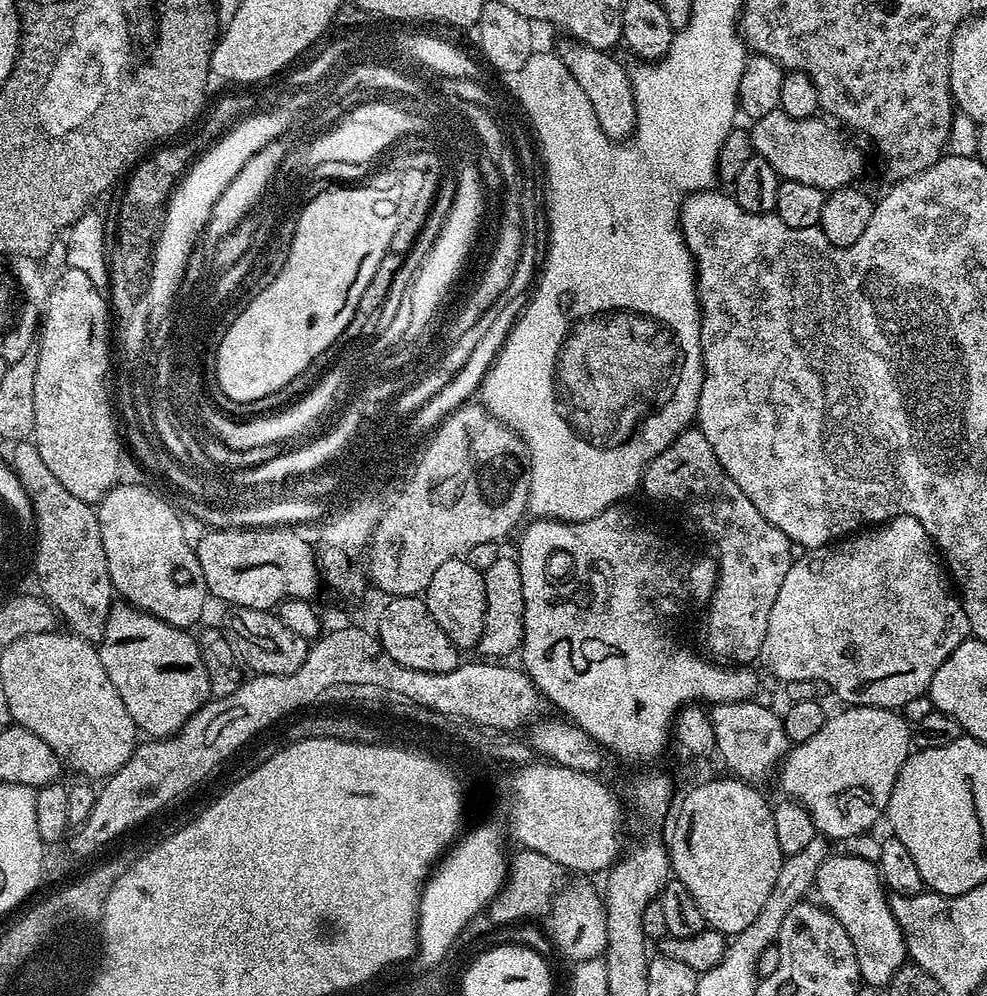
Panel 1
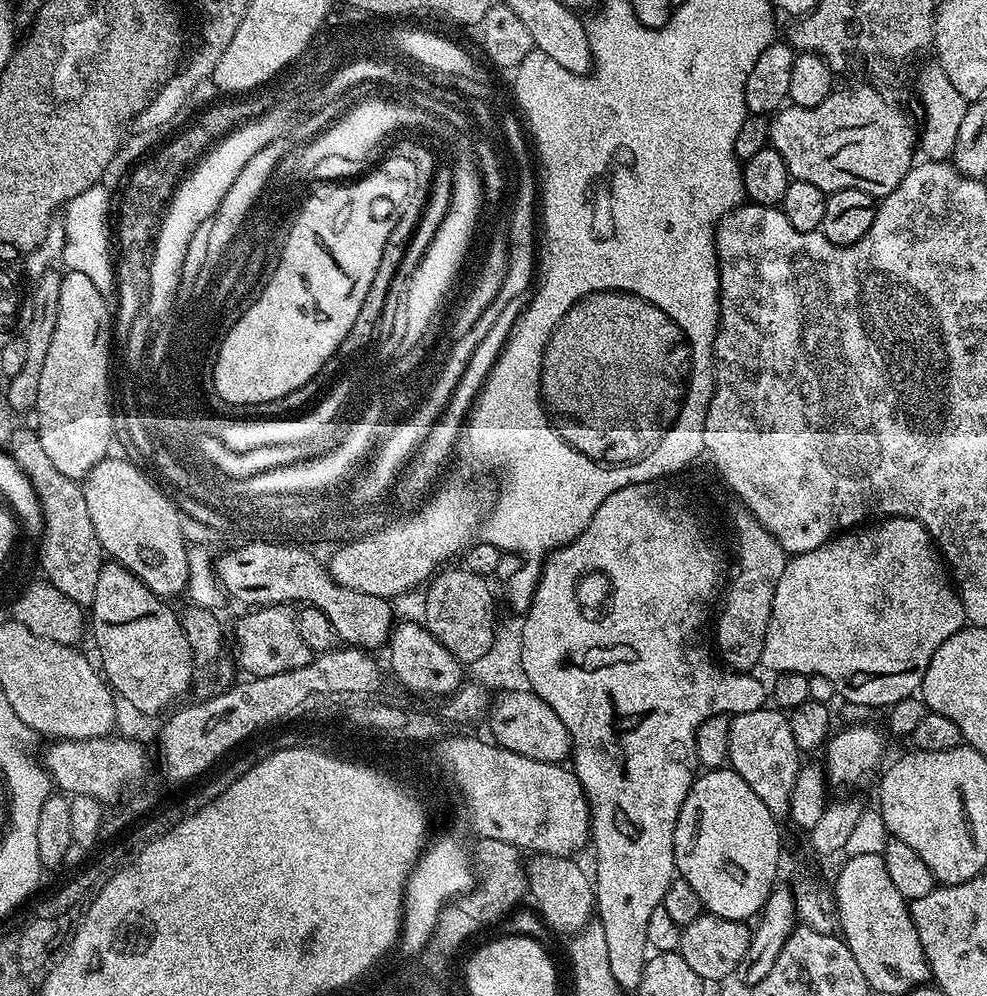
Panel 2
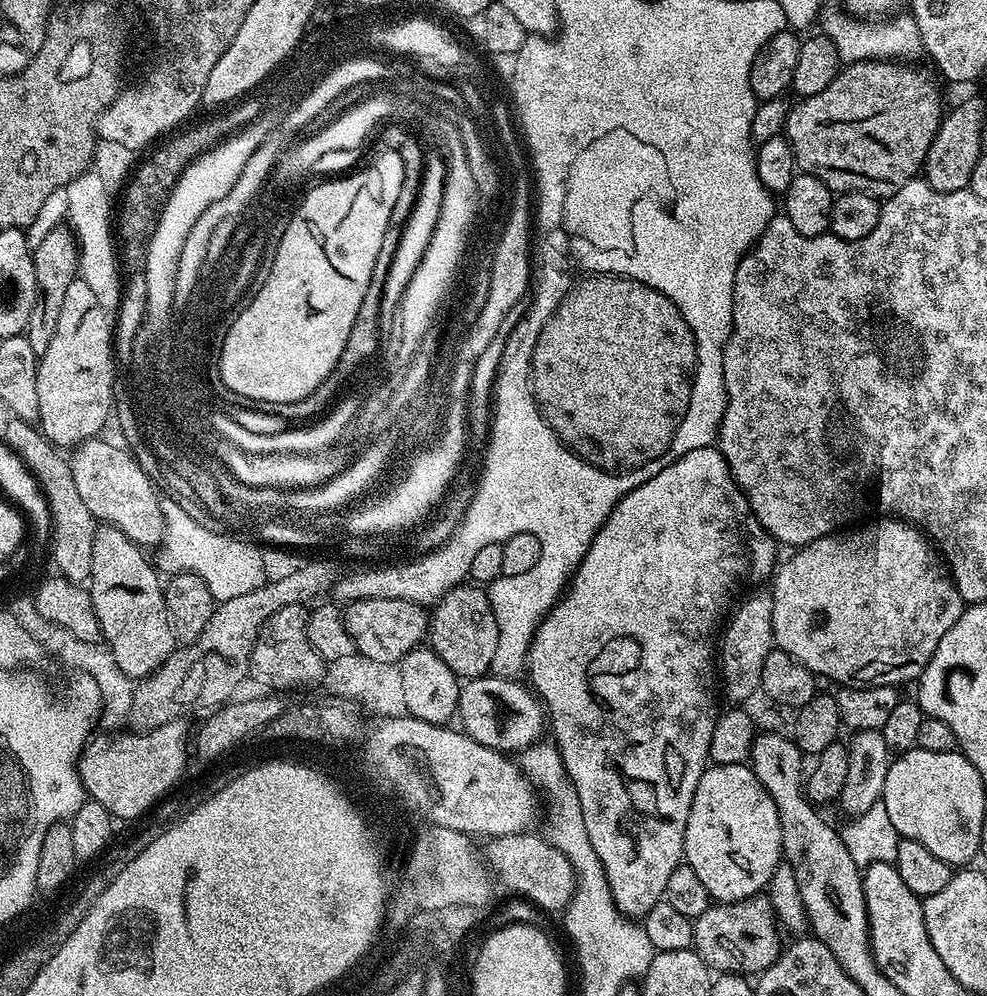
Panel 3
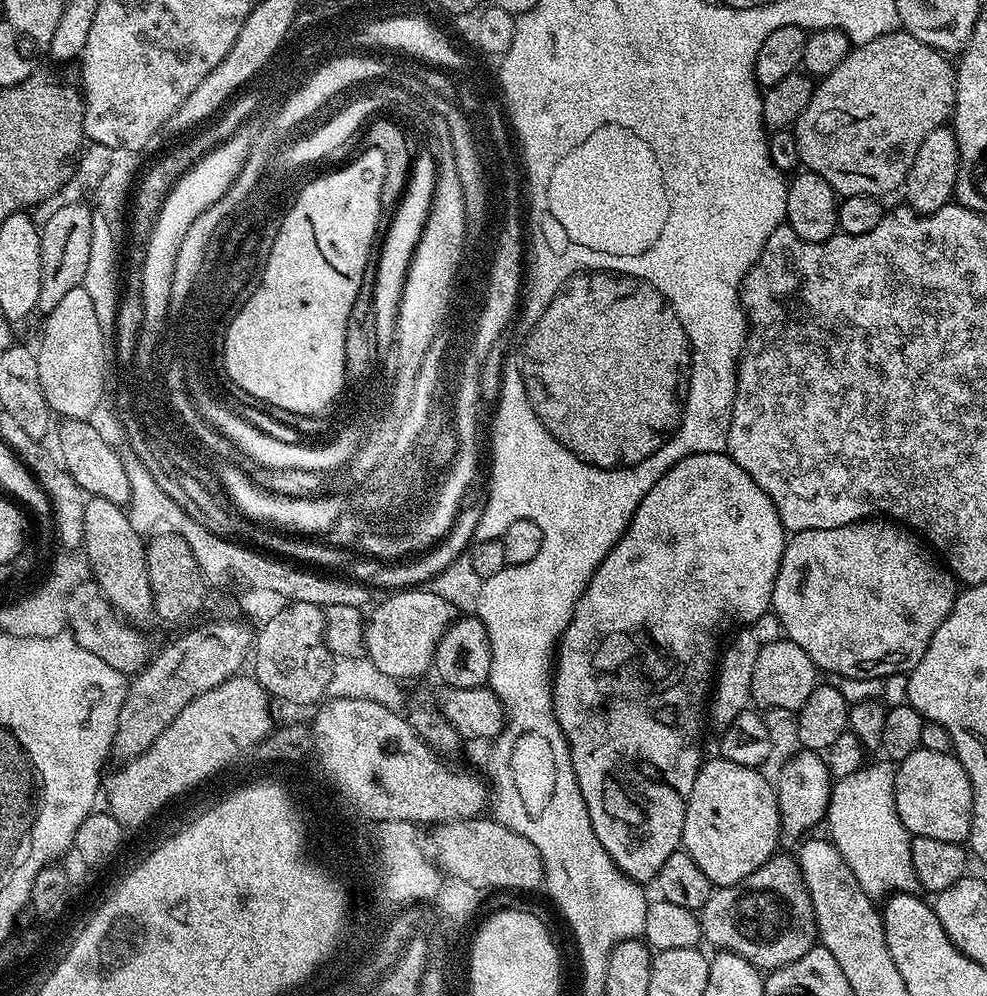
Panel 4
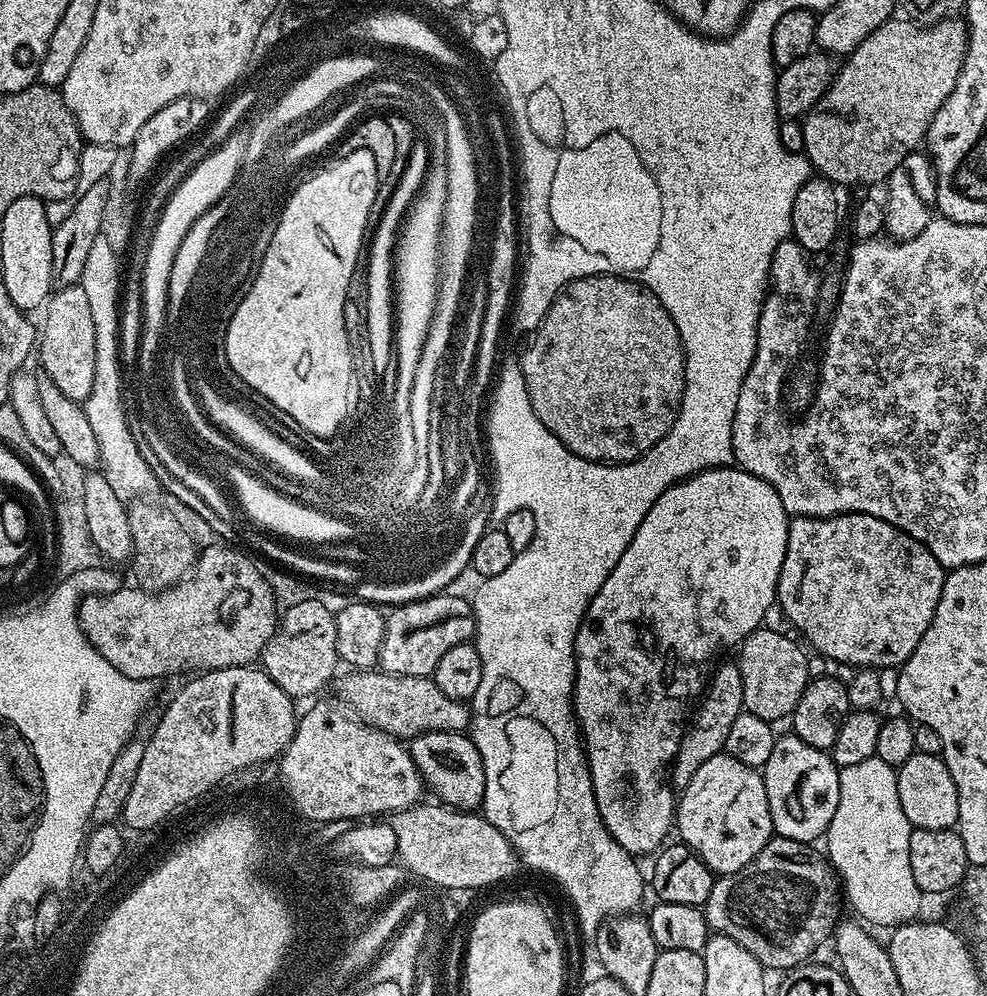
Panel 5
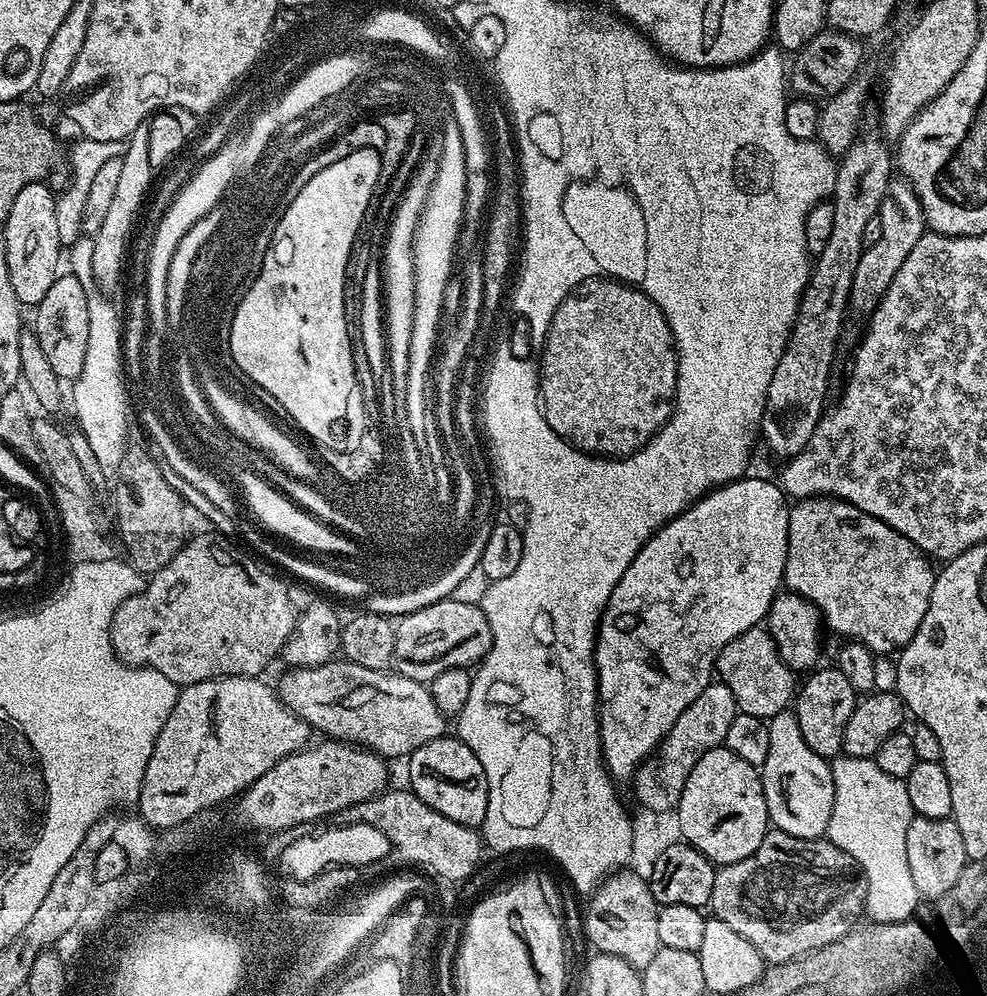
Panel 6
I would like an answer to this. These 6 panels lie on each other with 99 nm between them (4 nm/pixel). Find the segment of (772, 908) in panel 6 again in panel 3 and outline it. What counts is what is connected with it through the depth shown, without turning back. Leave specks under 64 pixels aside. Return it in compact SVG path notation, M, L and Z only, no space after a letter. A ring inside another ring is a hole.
M757 894L733 904L716 902L695 917L692 929L694 951L708 963L713 973L759 974L779 958L782 943L780 932L776 929L776 912L766 897Z

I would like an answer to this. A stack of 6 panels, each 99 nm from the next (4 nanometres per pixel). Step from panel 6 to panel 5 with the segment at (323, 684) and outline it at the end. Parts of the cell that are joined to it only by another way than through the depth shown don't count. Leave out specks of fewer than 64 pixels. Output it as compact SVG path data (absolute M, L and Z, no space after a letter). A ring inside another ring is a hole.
M356 670L350 675L353 676L348 676L344 680L344 696L349 704L347 707L372 728L382 730L404 742L411 741L412 737L420 736L424 732L467 733L469 731L469 705L462 700L446 698L446 694L438 690L431 676L395 676L383 670Z

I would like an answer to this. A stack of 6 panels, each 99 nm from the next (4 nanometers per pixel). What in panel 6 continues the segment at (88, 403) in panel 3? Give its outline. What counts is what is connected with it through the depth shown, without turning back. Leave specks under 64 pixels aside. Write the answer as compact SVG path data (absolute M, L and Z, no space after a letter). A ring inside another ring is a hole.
M71 274L57 276L54 286L42 298L40 304L35 305L36 324L34 331L41 343L42 351L46 354L54 374L61 381L71 382L78 378L82 370L82 361L86 359L86 342L90 338L90 314L86 311L86 290L82 290L82 282Z

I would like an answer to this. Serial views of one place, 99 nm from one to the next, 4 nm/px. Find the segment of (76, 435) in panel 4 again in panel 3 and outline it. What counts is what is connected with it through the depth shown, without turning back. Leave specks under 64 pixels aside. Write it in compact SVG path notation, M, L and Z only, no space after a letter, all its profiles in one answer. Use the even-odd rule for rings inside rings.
M92 437L71 451L69 464L74 486L97 521L122 530L141 547L155 547L161 543L164 519L160 498L154 492L151 477L144 473L138 461L125 447L118 447L104 439Z

